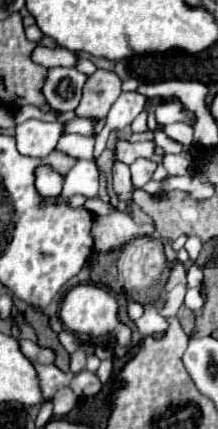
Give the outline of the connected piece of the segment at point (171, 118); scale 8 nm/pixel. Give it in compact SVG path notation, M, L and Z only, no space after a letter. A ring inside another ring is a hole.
M173 100L173 102L163 102L155 108L155 118L157 118L157 124L161 126L167 126L167 124L173 124L173 122L187 122L191 124L193 120L193 112L183 112L183 104L179 100Z

